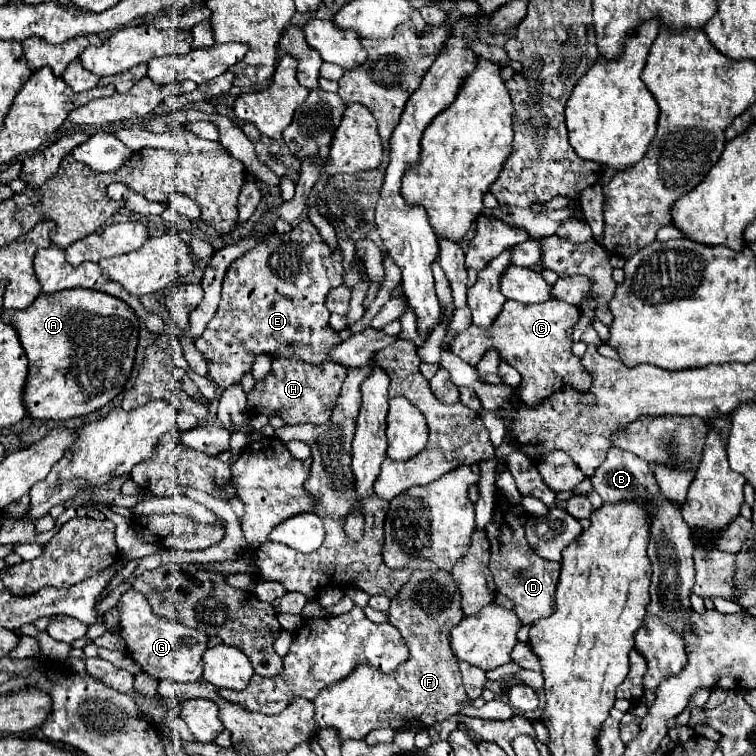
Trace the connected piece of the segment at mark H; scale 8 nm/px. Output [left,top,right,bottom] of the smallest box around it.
[247,358,347,424]

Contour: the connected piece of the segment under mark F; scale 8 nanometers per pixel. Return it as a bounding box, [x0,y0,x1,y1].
[313,570,469,740]

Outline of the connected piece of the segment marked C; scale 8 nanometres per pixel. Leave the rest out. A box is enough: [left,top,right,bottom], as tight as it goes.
[451,300,591,406]

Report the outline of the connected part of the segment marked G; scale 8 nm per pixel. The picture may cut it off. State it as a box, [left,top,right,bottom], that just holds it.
[117,590,207,682]

